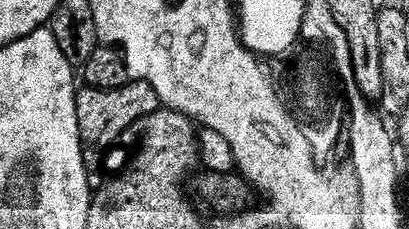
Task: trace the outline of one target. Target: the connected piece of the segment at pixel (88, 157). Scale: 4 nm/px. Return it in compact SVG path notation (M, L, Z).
M129 80L118 88L98 88L81 85L76 91L76 111L78 112L78 132L80 144L84 147L85 163L93 164L104 150L123 130L131 131L142 116L161 109L160 98L149 82Z

